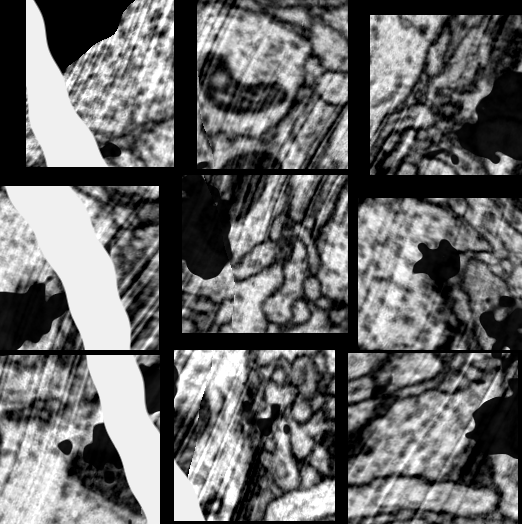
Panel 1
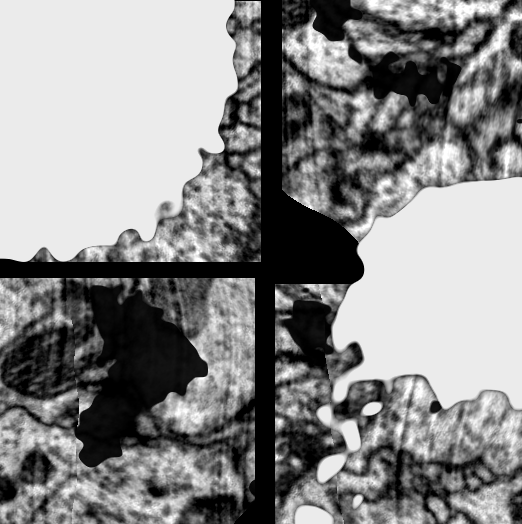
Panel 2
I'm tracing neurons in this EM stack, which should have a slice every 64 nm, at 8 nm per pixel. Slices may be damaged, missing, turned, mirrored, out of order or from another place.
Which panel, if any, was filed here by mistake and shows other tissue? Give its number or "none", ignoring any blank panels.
none

